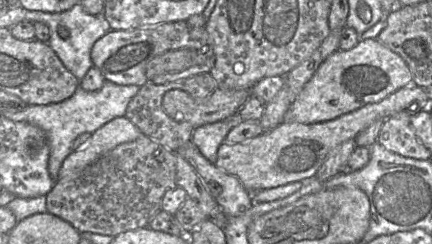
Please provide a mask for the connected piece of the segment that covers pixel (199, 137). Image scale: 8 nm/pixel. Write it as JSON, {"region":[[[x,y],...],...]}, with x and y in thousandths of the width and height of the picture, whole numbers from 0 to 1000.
{"region":[[[544,471],[521,492],[463,516],[449,533],[442,578],[486,668],[498,672],[509,594],[519,586],[528,541],[553,500],[551,475]]]}

